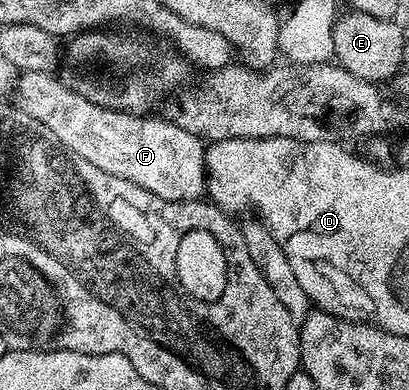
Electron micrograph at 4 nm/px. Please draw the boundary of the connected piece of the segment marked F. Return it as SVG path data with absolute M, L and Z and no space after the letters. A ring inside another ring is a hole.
M50 72L23 73L18 80L18 107L46 126L62 147L86 158L86 162L94 162L106 174L126 178L150 190L150 194L158 194L158 198L198 200L205 195L205 141L182 130L171 119L158 120L154 114L135 116L98 106L75 87L67 88L58 77Z

